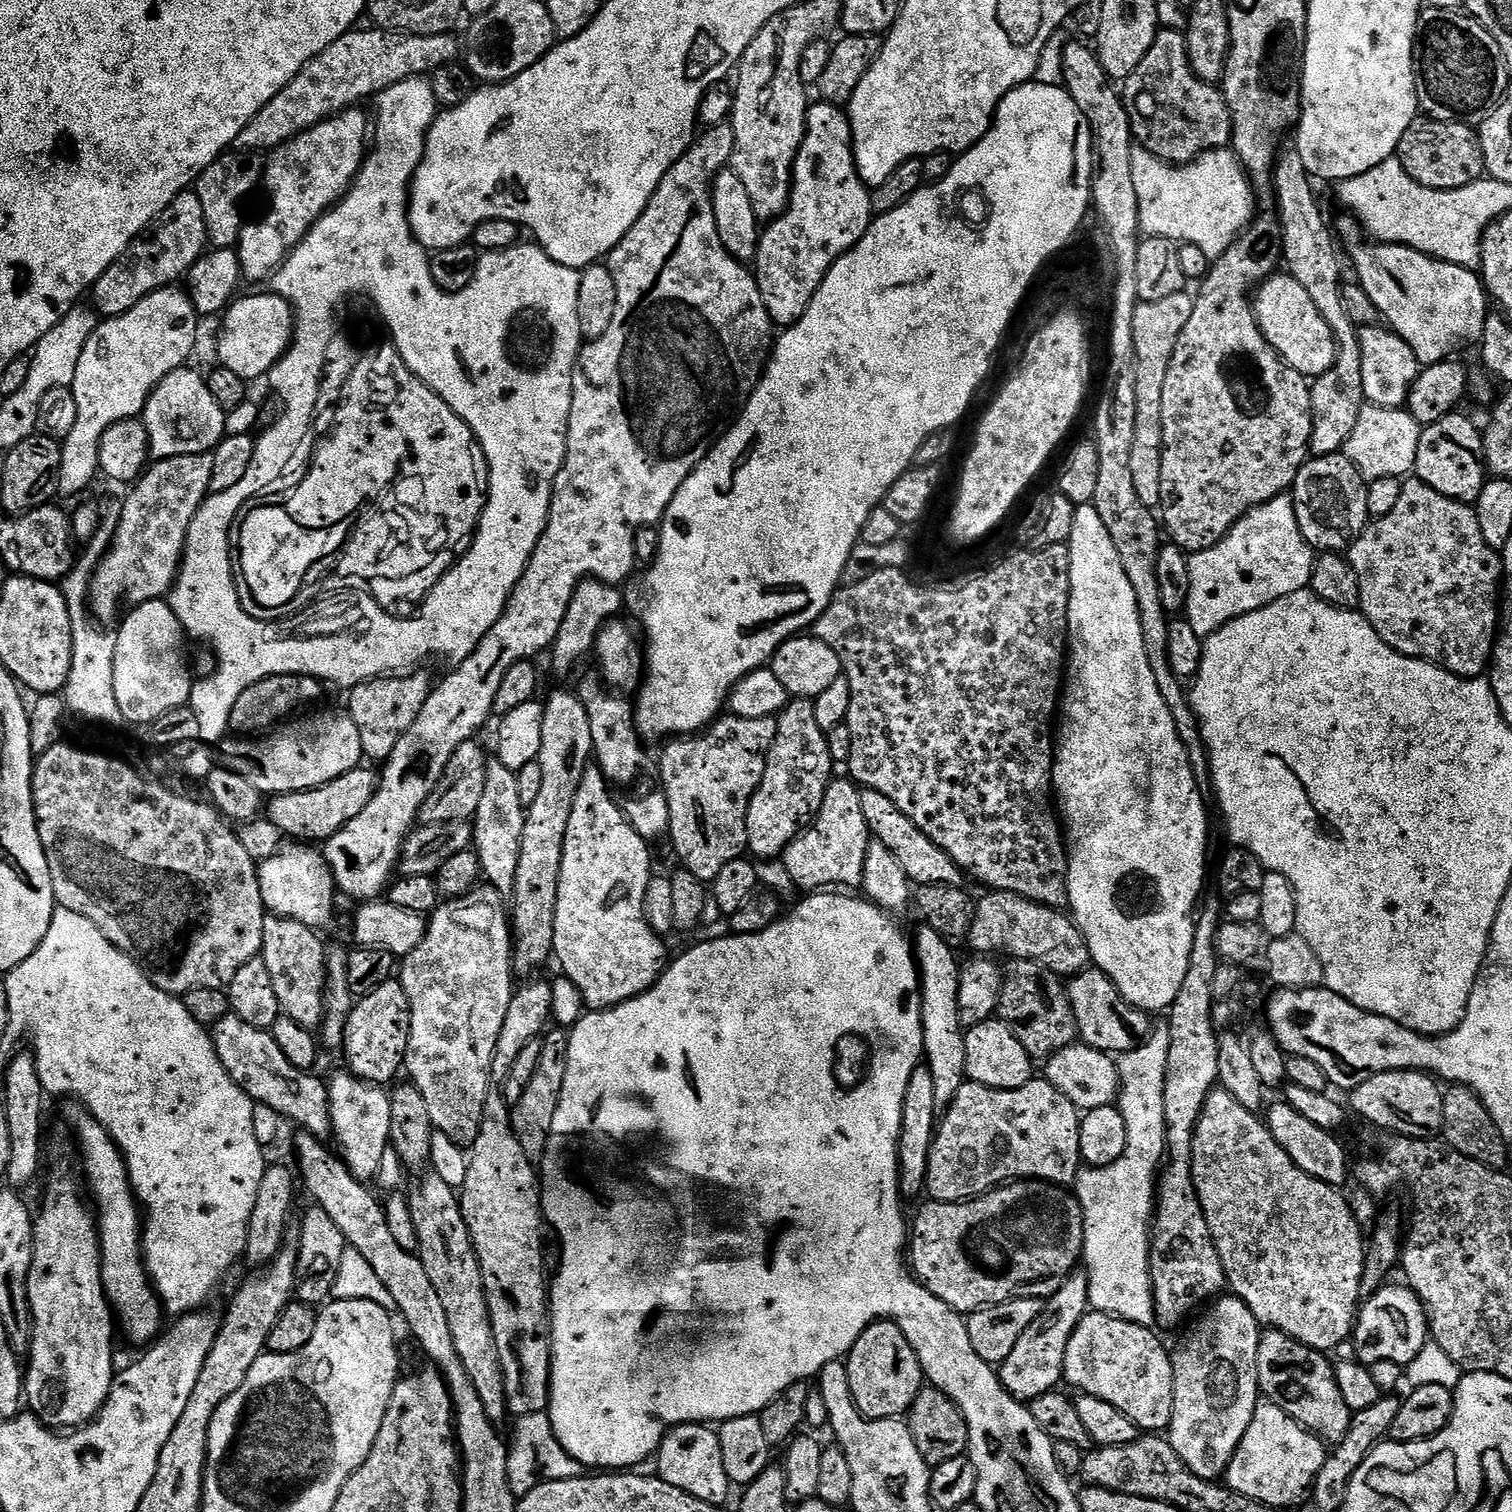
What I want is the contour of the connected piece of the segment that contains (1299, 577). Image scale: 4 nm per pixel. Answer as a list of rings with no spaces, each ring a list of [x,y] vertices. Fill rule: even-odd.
[[[1291,495],[1276,496],[1270,502],[1246,513],[1217,544],[1189,555],[1190,594],[1186,609],[1188,624],[1194,626],[1194,634],[1202,638],[1213,636],[1234,618],[1242,618],[1254,610],[1262,610],[1262,606],[1270,606],[1270,602],[1278,602],[1278,598],[1286,598],[1286,594],[1305,591],[1312,582],[1313,563],[1314,550],[1308,545],[1306,538],[1302,538],[1296,504]]]

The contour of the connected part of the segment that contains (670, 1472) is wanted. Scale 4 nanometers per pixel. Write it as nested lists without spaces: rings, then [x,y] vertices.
[[[707,1423],[679,1424],[669,1428],[655,1454],[654,1463],[661,1480],[670,1482],[670,1486],[678,1486],[678,1490],[686,1490],[686,1494],[694,1494],[694,1498],[702,1498],[702,1502],[727,1505],[728,1495],[734,1491],[722,1462],[719,1431]]]

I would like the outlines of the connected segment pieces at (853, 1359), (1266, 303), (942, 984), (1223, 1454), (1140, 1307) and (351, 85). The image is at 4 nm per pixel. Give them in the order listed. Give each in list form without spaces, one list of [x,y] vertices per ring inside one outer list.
[[[878,1320],[860,1335],[847,1354],[846,1367],[856,1411],[867,1420],[903,1417],[926,1384],[914,1346],[910,1346],[906,1334],[890,1320]]]
[[[1273,274],[1269,276],[1263,284],[1255,289],[1252,309],[1256,312],[1256,321],[1266,338],[1266,342],[1270,346],[1274,346],[1274,350],[1278,355],[1290,367],[1298,370],[1298,374],[1315,378],[1326,374],[1326,370],[1330,370],[1330,366],[1334,366],[1336,361],[1336,339],[1334,334],[1330,330],[1326,318],[1322,318],[1314,298],[1310,298],[1310,294],[1306,294],[1306,289],[1299,282],[1294,282],[1292,276],[1287,274]]]
[[[921,926],[914,935],[916,968],[920,971],[920,997],[922,998],[923,1059],[934,1077],[934,1102],[937,1113],[942,1114],[954,1102],[958,1086],[966,1083],[966,1038],[962,1018],[958,1014],[958,982],[961,961],[956,960],[957,949],[948,943],[938,930]]]
[[[1231,1294],[1221,1295],[1204,1314],[1189,1330],[1188,1337],[1177,1346],[1176,1352],[1174,1348],[1171,1353],[1174,1410],[1166,1429],[1166,1439],[1178,1458],[1182,1458],[1184,1465],[1194,1474],[1198,1474],[1198,1478],[1216,1482],[1225,1475],[1232,1455],[1238,1450],[1246,1434],[1246,1426],[1250,1426],[1254,1418],[1256,1401],[1262,1396],[1258,1382],[1258,1342],[1262,1325],[1254,1318],[1250,1306]]]
[[[1160,1022],[1136,1048],[1119,1057],[1120,1095],[1118,1107],[1126,1118],[1126,1150],[1122,1158],[1105,1168],[1084,1166],[1078,1177],[1078,1199],[1084,1211],[1083,1267],[1088,1274],[1088,1303],[1097,1312],[1122,1318],[1126,1322],[1152,1326],[1156,1324],[1156,1307],[1152,1301],[1152,1269],[1148,1262],[1158,1173],[1166,1160],[1168,1127],[1166,1126],[1166,1058],[1170,1050],[1170,1030]]]
[[[378,27],[366,33],[347,32],[338,38],[338,42],[326,46],[322,54],[315,56],[278,95],[258,110],[242,134],[238,134],[235,147],[240,150],[275,150],[287,140],[293,140],[298,133],[321,124],[345,108],[359,105],[367,96],[375,97],[398,82],[431,74],[438,66],[453,63],[462,52],[461,41],[454,37],[452,32],[423,36]]]

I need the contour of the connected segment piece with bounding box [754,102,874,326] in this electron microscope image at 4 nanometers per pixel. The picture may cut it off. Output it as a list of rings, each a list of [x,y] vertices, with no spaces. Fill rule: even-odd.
[[[819,103],[808,110],[806,130],[792,167],[788,209],[761,231],[754,261],[762,302],[766,302],[776,326],[796,324],[806,314],[806,306],[818,294],[818,286],[834,262],[864,237],[874,219],[872,194],[858,174],[852,153],[848,113],[841,105]]]

